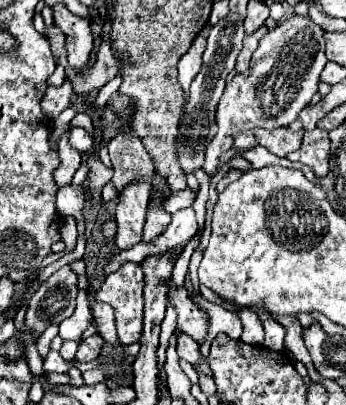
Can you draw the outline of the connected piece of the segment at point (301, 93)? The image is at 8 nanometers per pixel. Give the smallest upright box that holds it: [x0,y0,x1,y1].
[204,16,328,176]

